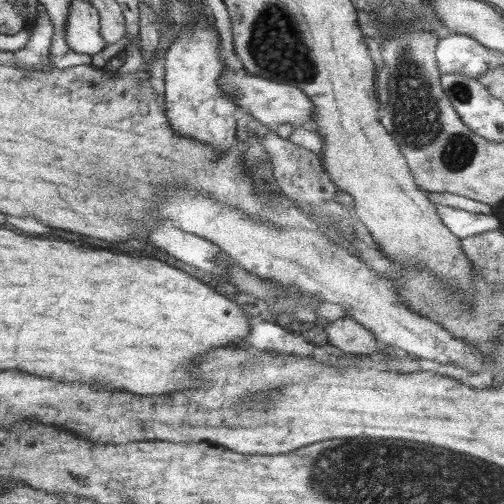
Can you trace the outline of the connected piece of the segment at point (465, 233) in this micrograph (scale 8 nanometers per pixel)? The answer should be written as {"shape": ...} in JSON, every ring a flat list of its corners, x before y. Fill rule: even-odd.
{"shape":[[443,204,436,205,436,208,446,228,449,228,450,232,453,232,454,236,459,239,500,228,498,217,489,213,486,208,481,208,479,211,468,211]]}

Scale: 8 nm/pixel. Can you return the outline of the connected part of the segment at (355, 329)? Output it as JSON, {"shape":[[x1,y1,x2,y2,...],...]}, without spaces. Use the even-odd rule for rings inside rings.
{"shape":[[348,316,328,322,325,332,332,346,360,357,366,358,381,346,369,328]]}

